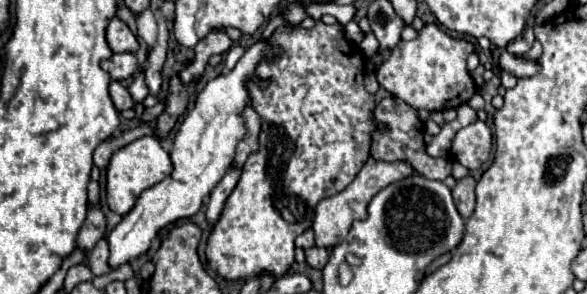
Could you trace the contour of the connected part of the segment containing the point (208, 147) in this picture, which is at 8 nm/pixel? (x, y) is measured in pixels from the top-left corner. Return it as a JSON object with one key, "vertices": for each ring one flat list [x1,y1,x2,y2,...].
{"vertices":[[256,41,250,49,246,49,242,59,230,73,218,75,216,79,208,81,208,85,198,93,196,105,182,121,180,131,174,139,174,147,170,151,174,171,154,187,146,189,138,197,134,209,128,215,124,215,116,229,108,235,108,265,112,269,144,255,156,239,156,233,166,225,196,215,204,199,226,175,226,171,232,165,236,141,244,137,244,121,240,121,240,109,244,109,244,105,250,103,244,81,254,79,256,65,268,55,280,55,280,49,272,49,266,41]]}

